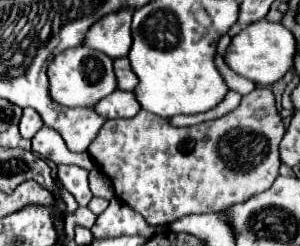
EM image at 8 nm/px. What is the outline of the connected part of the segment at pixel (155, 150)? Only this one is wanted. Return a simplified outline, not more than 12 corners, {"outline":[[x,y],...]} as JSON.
{"outline":[[272,90],[176,128],[140,110],[90,144],[148,224],[270,188]]}

